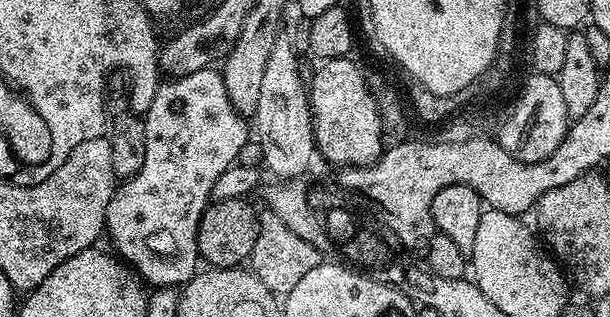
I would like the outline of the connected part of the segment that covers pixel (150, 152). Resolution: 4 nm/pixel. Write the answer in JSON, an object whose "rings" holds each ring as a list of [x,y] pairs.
{"rings":[[[207,67],[200,71],[192,71],[192,75],[175,77],[167,80],[165,83],[159,84],[158,90],[156,91],[156,99],[152,99],[152,107],[148,107],[148,111],[144,114],[144,120],[146,123],[144,167],[140,167],[140,171],[135,177],[125,178],[125,180],[115,188],[114,194],[112,195],[112,203],[108,203],[105,232],[108,234],[108,237],[110,233],[111,239],[114,240],[115,247],[113,246],[113,248],[116,250],[117,256],[121,258],[125,264],[129,265],[147,286],[181,287],[190,281],[195,273],[199,272],[198,224],[202,218],[203,211],[211,202],[210,192],[212,191],[212,186],[216,184],[216,179],[220,179],[220,174],[223,173],[223,171],[228,171],[228,167],[237,162],[238,156],[240,155],[240,147],[246,145],[248,140],[246,125],[248,129],[248,121],[243,114],[237,113],[232,107],[232,103],[228,99],[228,91],[224,87],[222,74],[214,67]]]}

